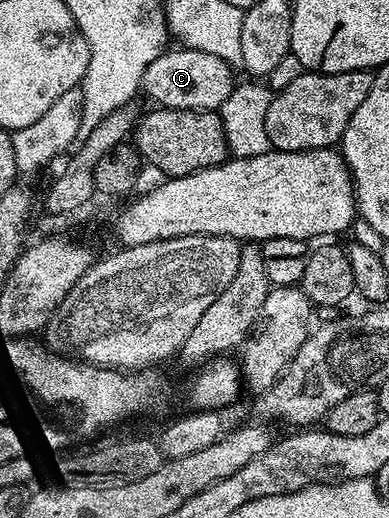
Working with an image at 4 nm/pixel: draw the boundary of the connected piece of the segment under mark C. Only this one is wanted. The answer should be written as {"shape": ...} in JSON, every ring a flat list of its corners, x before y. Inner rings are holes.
{"shape":[[176,49,180,51,165,50,146,69,144,82,142,84,143,94,148,94,153,99,153,104,160,107,177,107,180,111,216,111,230,97,234,80,232,80,233,68,222,57,214,57,214,53,202,53,201,51,190,51,187,49]]}

